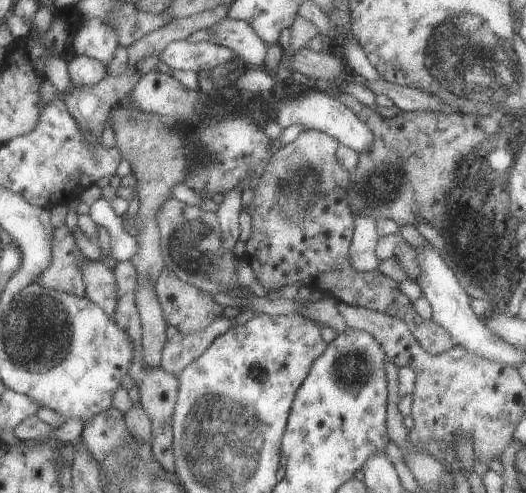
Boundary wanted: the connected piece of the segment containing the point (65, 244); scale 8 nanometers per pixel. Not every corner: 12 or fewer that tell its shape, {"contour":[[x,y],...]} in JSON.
{"contour":[[61,223],[39,287],[84,296],[85,257]]}

